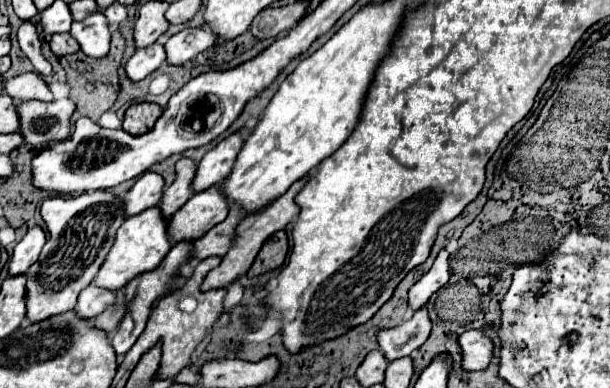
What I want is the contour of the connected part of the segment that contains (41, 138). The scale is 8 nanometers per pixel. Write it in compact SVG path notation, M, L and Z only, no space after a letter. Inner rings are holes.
M58 99L50 103L42 101L16 101L20 119L20 135L30 145L50 145L64 141L70 133L70 117L74 105L70 99Z

